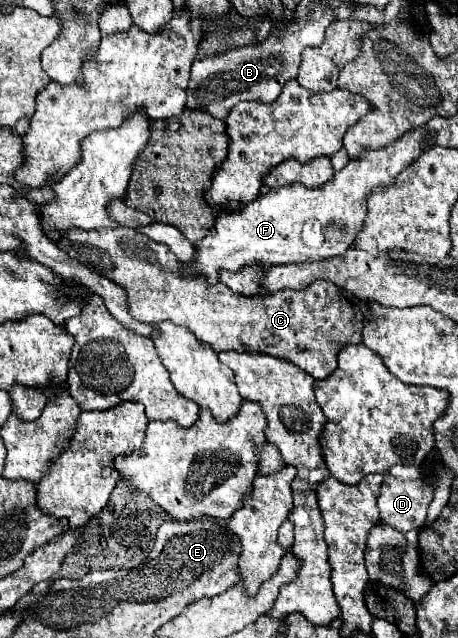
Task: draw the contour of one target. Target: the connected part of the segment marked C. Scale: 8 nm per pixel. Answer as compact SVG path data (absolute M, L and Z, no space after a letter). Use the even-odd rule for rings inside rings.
M69 228L63 230L63 238L59 238L57 248L63 250L69 258L79 260L89 270L113 280L119 284L127 294L127 308L135 320L145 324L157 324L163 320L171 320L175 324L187 326L193 334L213 346L215 352L223 350L237 350L237 352L263 352L271 356L279 356L291 360L305 372L309 372L315 380L323 380L337 368L337 354L343 346L361 344L361 330L363 330L363 314L359 314L359 300L349 296L343 288L329 280L317 280L303 290L281 290L271 294L257 294L245 298L241 294L231 292L223 282L209 284L205 276L185 278L181 272L181 264L177 256L165 248L165 244L153 242L139 230L129 228L109 228L109 230L81 230Z

